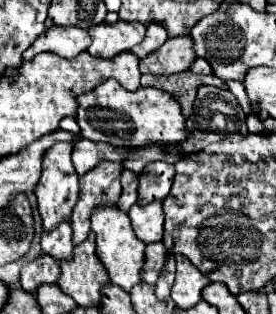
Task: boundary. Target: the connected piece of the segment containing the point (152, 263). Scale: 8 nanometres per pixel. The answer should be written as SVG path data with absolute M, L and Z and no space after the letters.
M150 243L146 247L146 267L144 267L144 281L154 285L156 279L160 277L164 265L166 265L166 257L168 257L168 249L160 243Z

